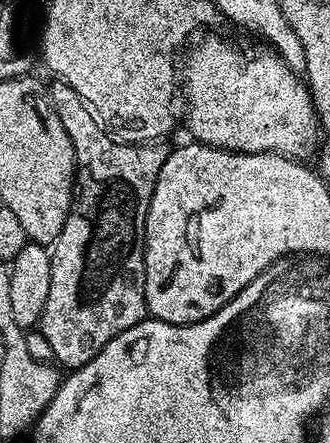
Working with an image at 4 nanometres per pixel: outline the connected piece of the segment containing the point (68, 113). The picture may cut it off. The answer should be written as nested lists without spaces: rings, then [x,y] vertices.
[[[53,82],[53,85],[48,85],[47,91],[50,104],[74,148],[76,173],[69,213],[62,232],[51,245],[51,290],[47,293],[47,306],[43,306],[39,333],[53,351],[52,359],[62,369],[72,370],[91,362],[91,358],[95,358],[95,354],[111,342],[111,338],[123,334],[123,330],[131,330],[131,326],[146,319],[145,219],[159,170],[163,170],[163,162],[167,162],[170,149],[164,148],[161,142],[118,144],[102,130],[89,107],[82,102],[79,94],[75,94],[75,90],[71,90],[71,86]]]

